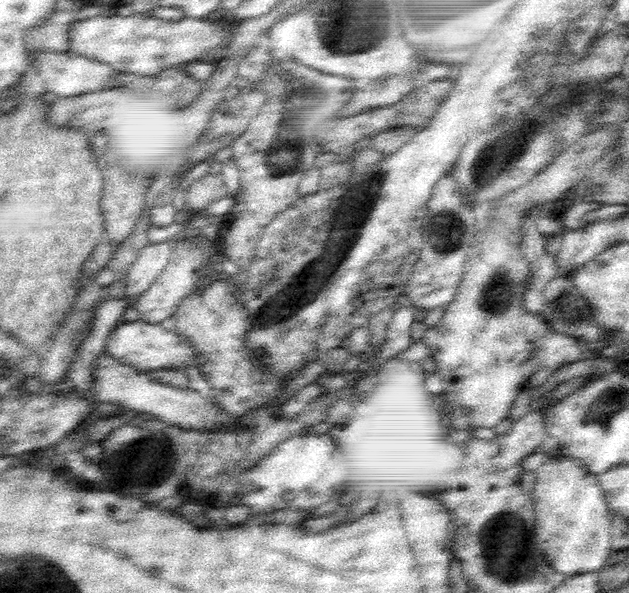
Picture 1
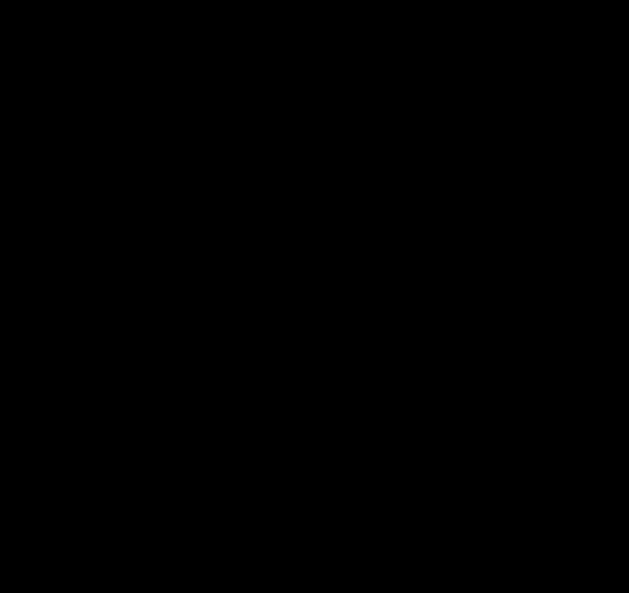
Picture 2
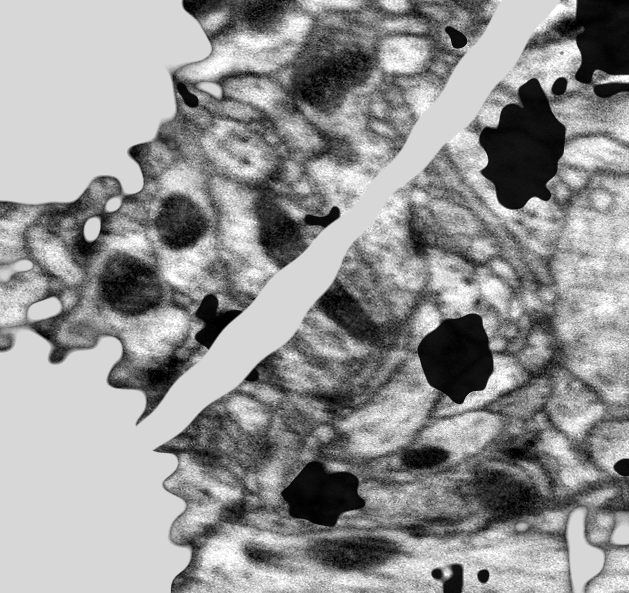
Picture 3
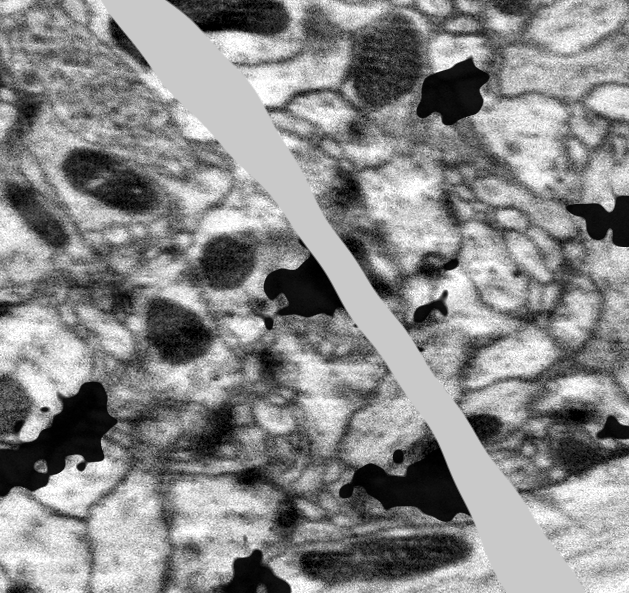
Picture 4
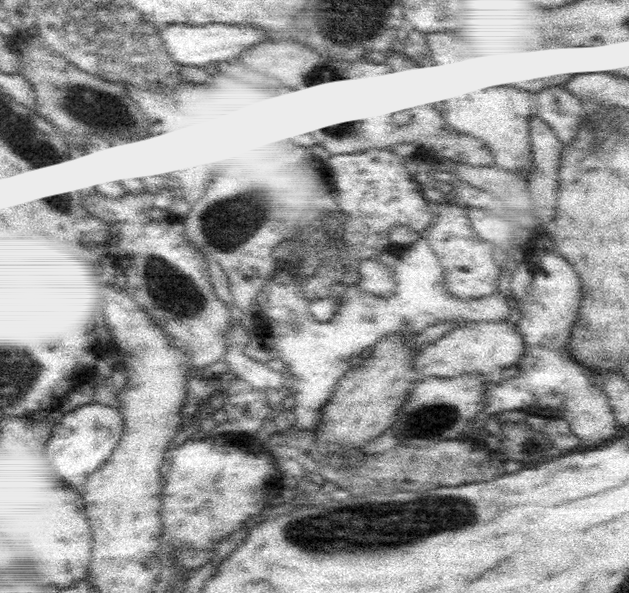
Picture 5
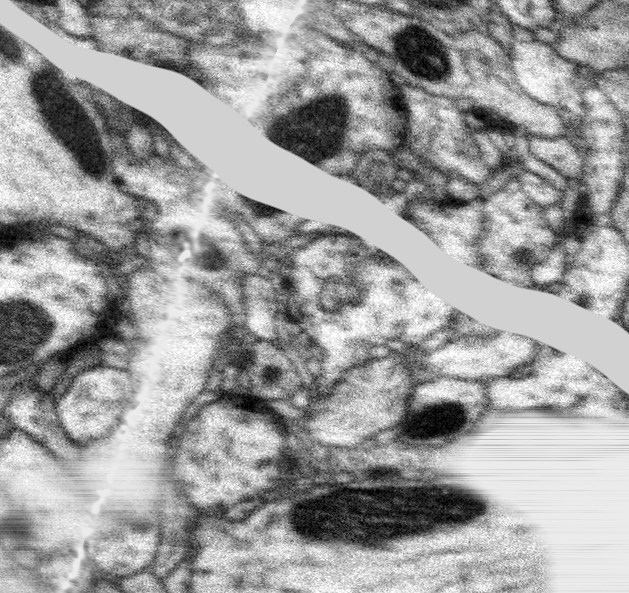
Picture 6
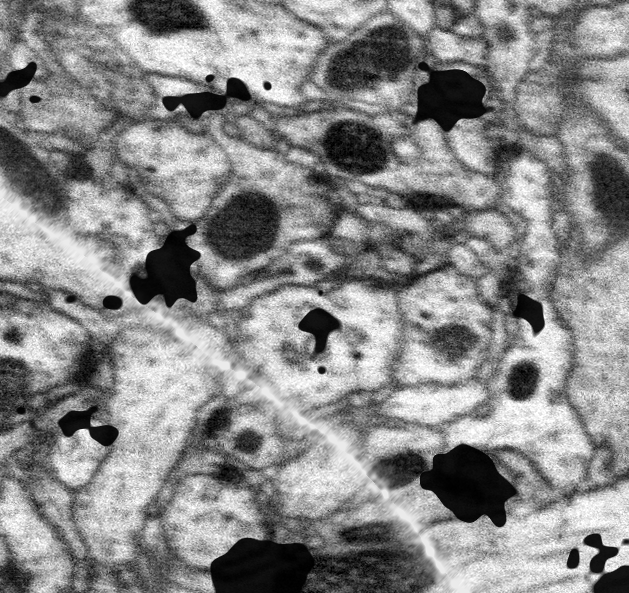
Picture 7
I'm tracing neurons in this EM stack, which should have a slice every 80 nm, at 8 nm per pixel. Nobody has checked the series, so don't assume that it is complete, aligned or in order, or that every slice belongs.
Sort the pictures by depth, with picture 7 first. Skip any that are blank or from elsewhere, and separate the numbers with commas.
7, 6, 5, 4, 3, 1

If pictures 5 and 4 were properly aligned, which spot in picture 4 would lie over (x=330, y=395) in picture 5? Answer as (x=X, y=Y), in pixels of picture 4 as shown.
(x=338, y=434)

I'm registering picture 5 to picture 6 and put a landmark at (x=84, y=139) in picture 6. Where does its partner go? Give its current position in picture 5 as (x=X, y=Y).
(x=39, y=147)

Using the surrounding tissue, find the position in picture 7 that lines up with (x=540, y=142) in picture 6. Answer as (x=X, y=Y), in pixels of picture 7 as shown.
(x=474, y=217)

